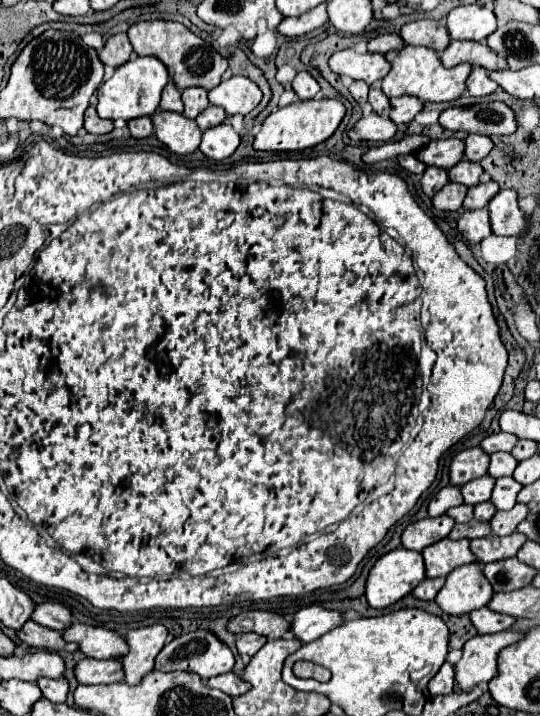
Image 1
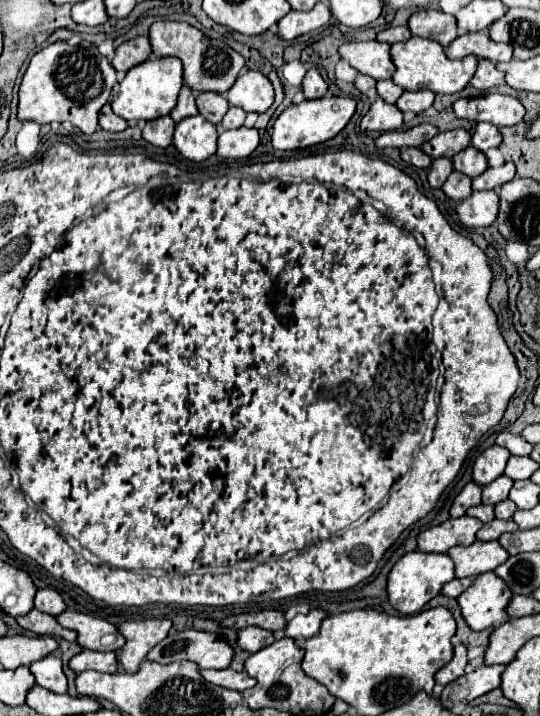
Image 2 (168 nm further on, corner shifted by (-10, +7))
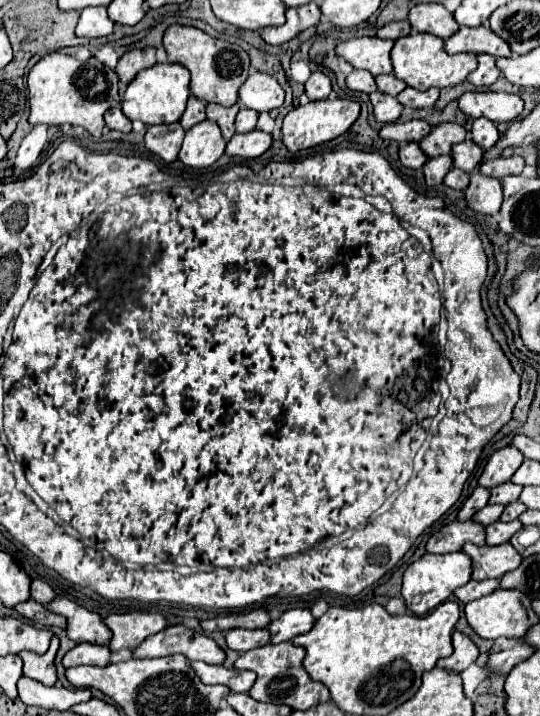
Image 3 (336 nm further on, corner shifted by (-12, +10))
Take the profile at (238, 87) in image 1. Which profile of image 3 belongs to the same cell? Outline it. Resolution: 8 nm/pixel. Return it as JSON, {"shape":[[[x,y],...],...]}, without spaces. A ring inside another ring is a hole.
{"shape":[[[252,72],[240,86],[240,104],[256,112],[270,112],[284,104],[284,90],[270,74]]]}

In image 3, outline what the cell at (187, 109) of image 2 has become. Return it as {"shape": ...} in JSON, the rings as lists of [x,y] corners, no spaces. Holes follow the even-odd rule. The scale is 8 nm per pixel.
{"shape":[[[190,96],[186,112],[184,112],[182,120],[180,120],[182,128],[190,130],[192,126],[196,126],[196,124],[200,124],[204,120],[206,120],[206,102],[200,102],[196,96]]]}

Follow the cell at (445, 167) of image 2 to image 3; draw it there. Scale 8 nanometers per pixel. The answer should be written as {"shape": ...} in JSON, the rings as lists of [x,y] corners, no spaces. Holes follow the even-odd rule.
{"shape":[[[436,156],[436,158],[428,158],[428,162],[424,164],[424,180],[428,186],[440,186],[444,176],[448,174],[448,170],[452,168],[452,156]]]}

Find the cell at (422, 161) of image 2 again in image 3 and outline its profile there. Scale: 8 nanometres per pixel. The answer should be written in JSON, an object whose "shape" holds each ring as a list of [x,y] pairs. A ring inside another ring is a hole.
{"shape":[[[416,142],[400,146],[400,162],[402,162],[402,166],[406,166],[406,168],[422,168],[426,160],[428,160],[428,156],[420,150],[420,146]]]}

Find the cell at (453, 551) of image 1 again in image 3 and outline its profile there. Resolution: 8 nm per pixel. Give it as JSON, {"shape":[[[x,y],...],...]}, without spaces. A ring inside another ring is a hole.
{"shape":[[[468,542],[464,552],[472,558],[472,580],[502,578],[506,572],[512,572],[520,566],[522,556],[514,550],[512,544],[504,546],[476,546]]]}

